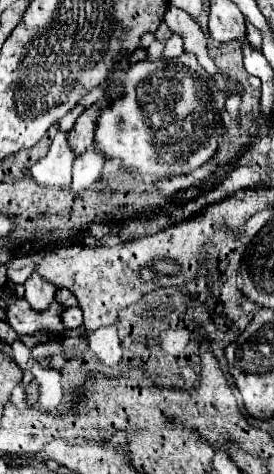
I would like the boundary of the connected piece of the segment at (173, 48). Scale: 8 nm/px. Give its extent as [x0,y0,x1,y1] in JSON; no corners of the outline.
[162,35,182,59]

